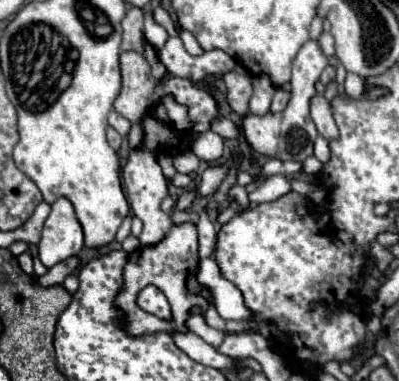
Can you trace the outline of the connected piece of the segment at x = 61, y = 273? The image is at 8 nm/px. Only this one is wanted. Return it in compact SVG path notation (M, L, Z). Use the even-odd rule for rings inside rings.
M71 256L71 258L67 258L65 262L59 262L59 264L55 264L53 268L49 268L49 272L47 272L45 276L39 276L37 280L39 280L41 286L63 284L63 280L65 280L69 274L73 274L73 272L79 268L79 264L81 264L81 260L79 260L77 256Z

